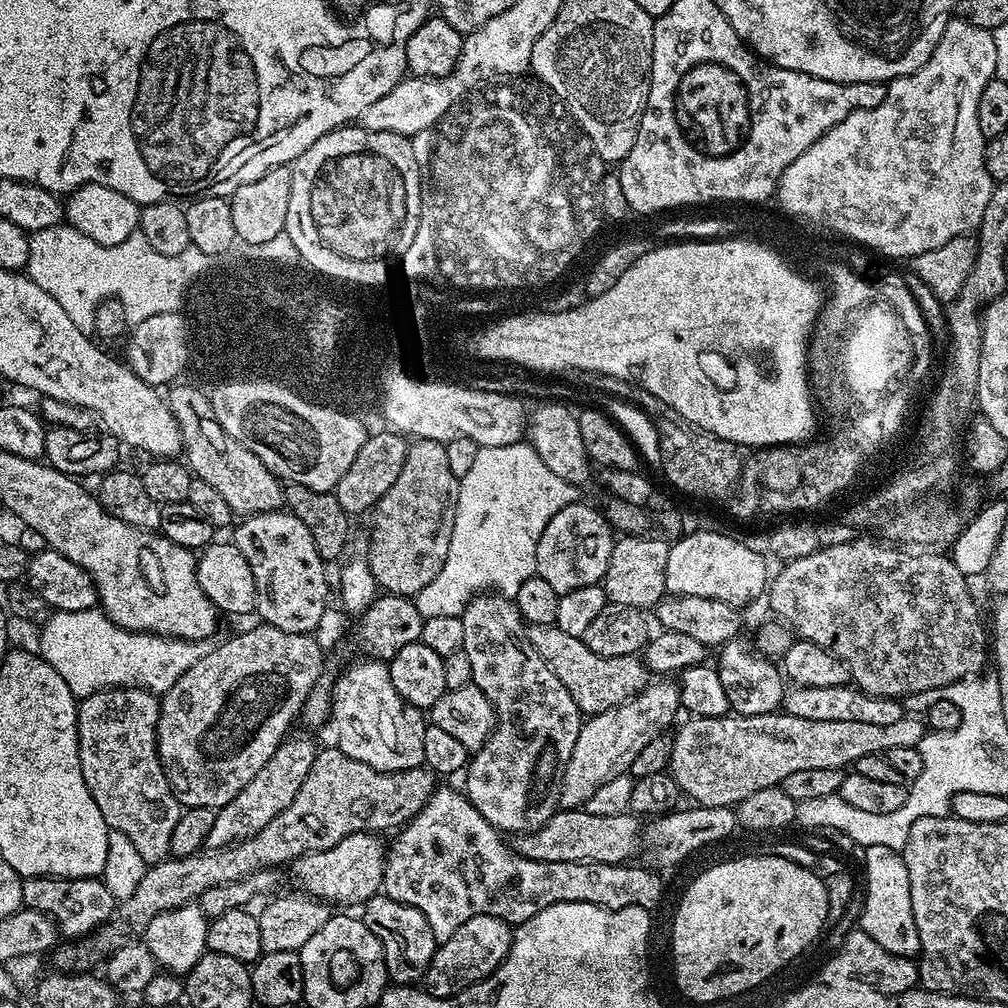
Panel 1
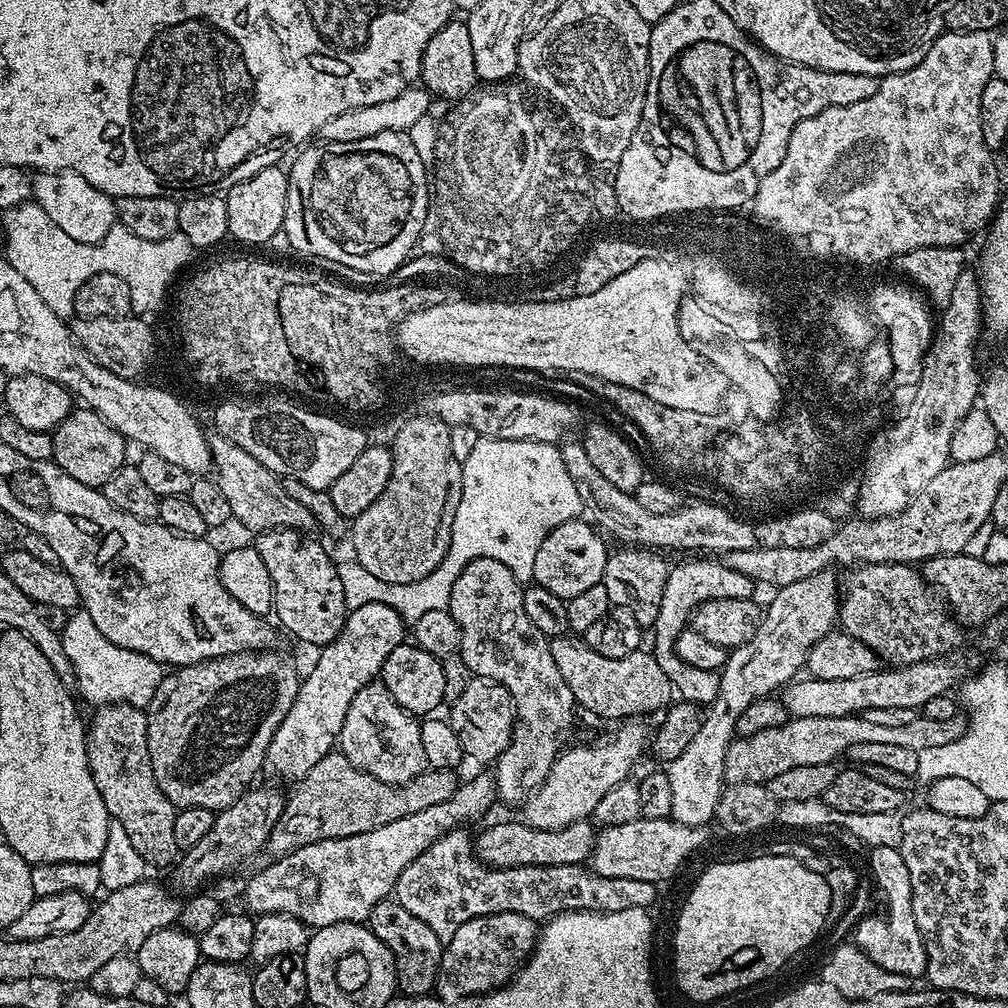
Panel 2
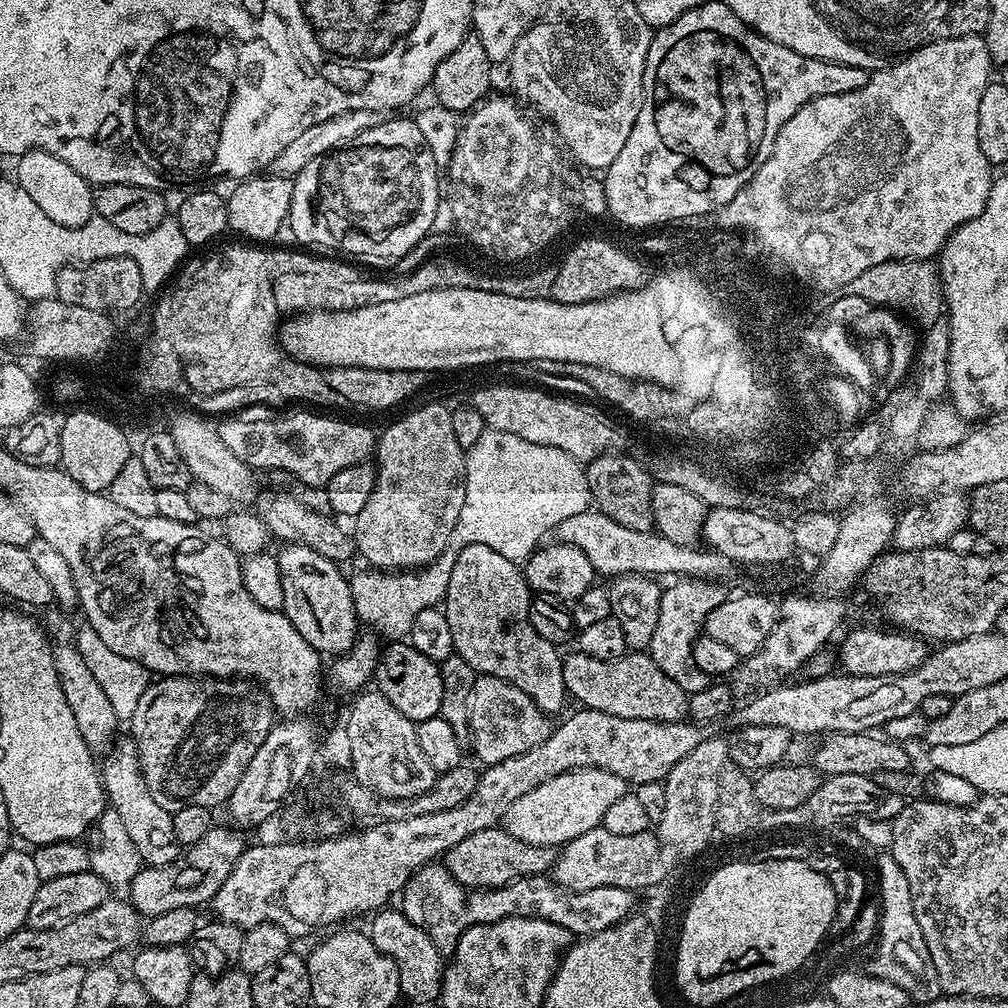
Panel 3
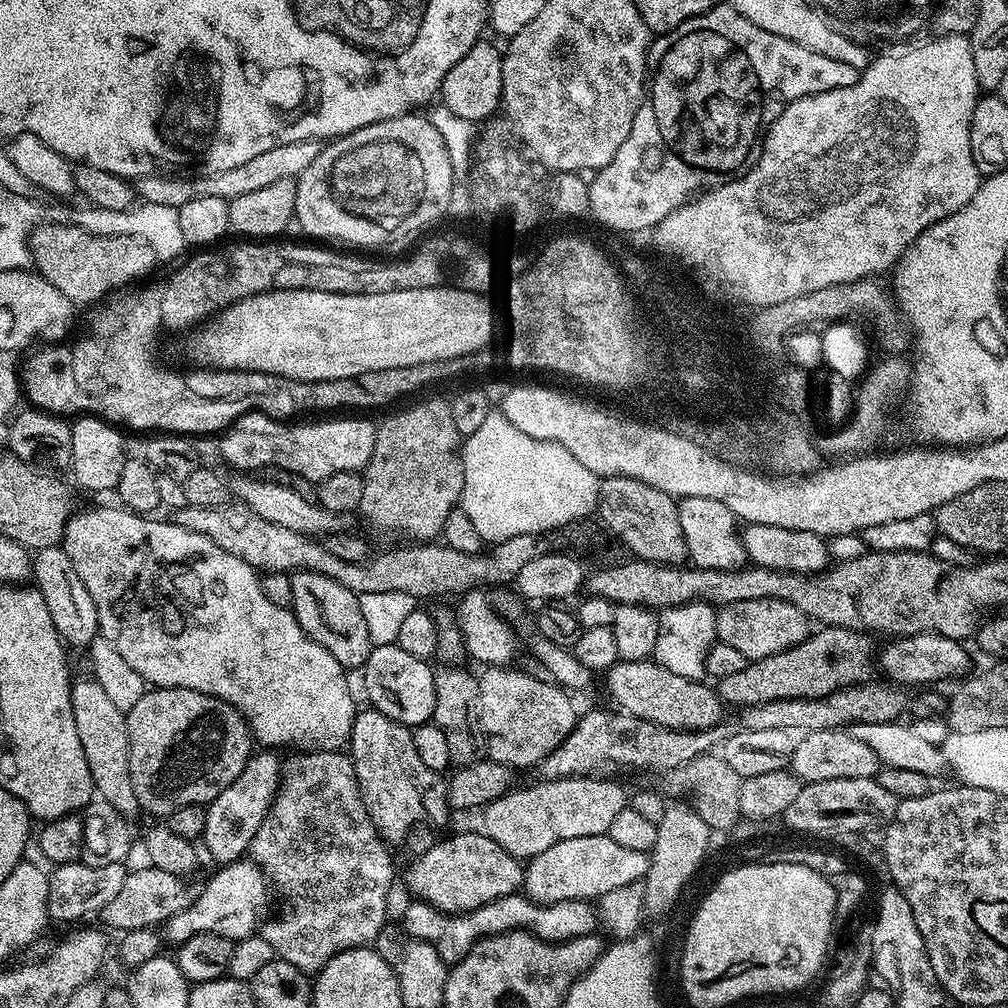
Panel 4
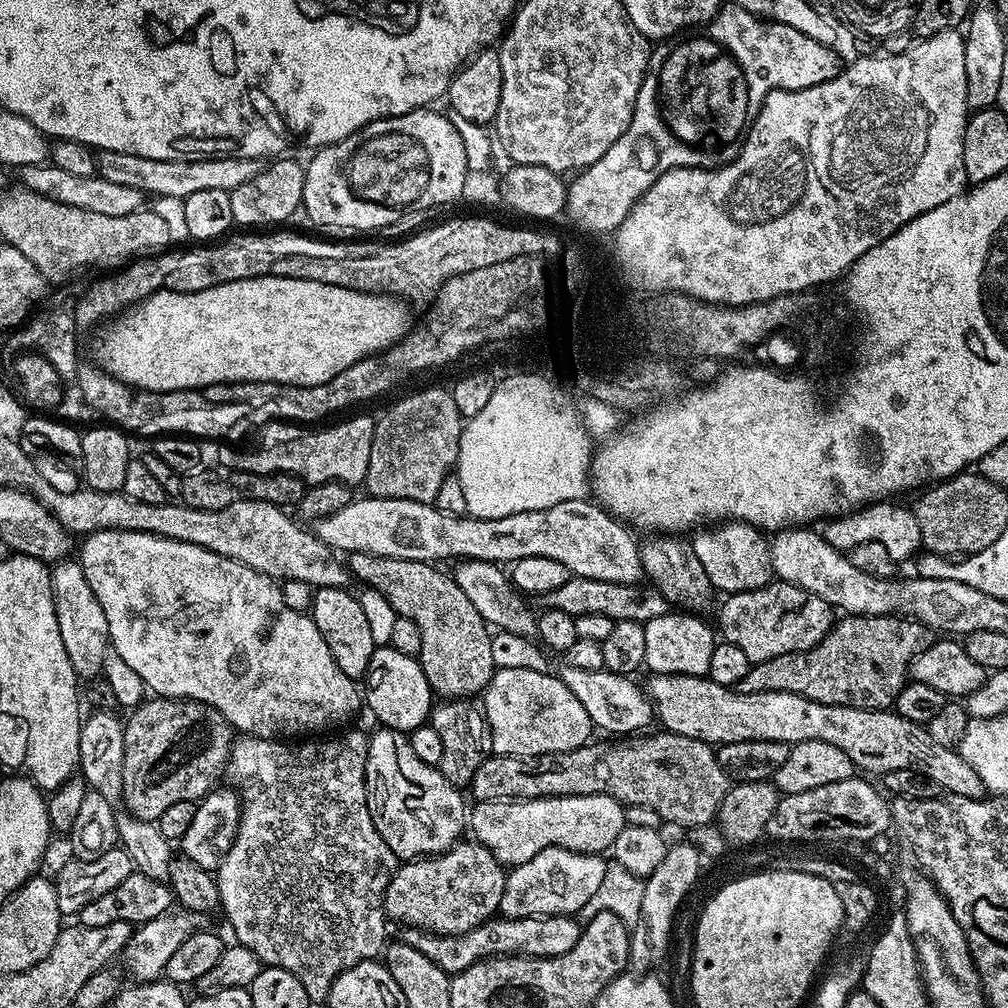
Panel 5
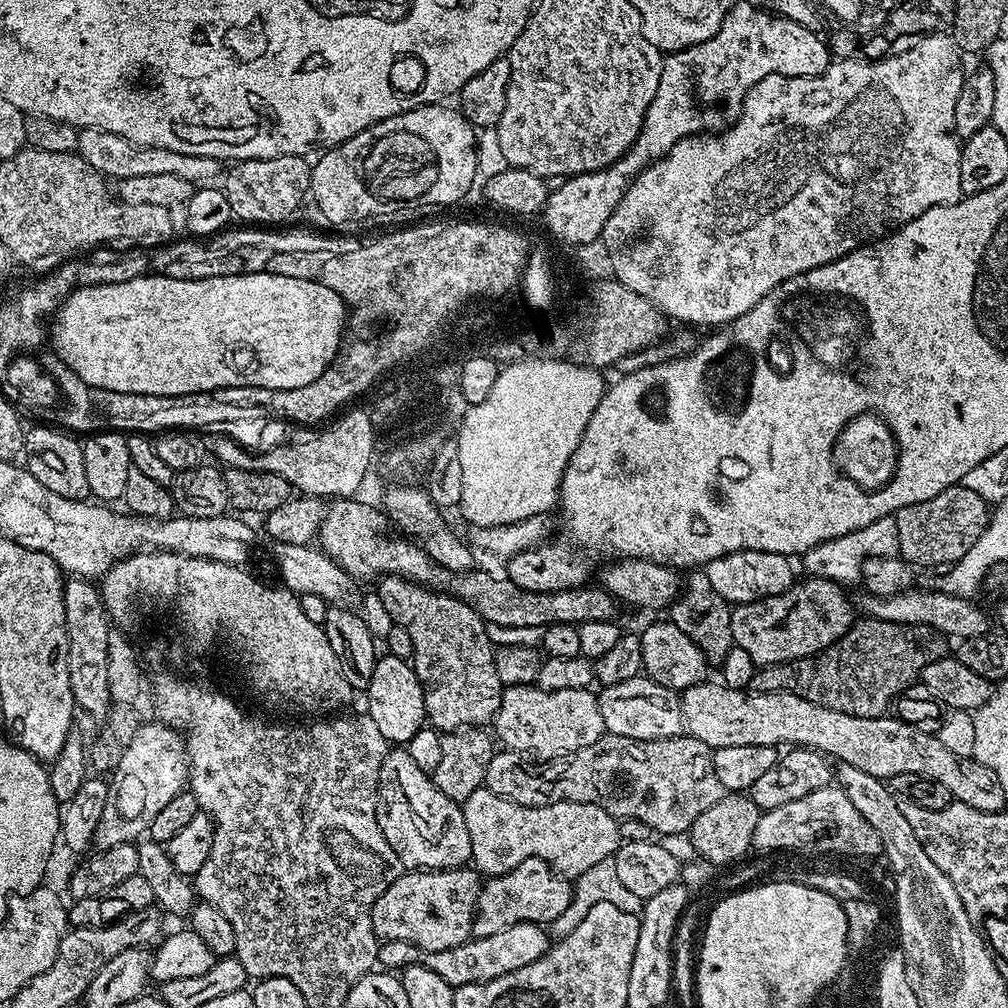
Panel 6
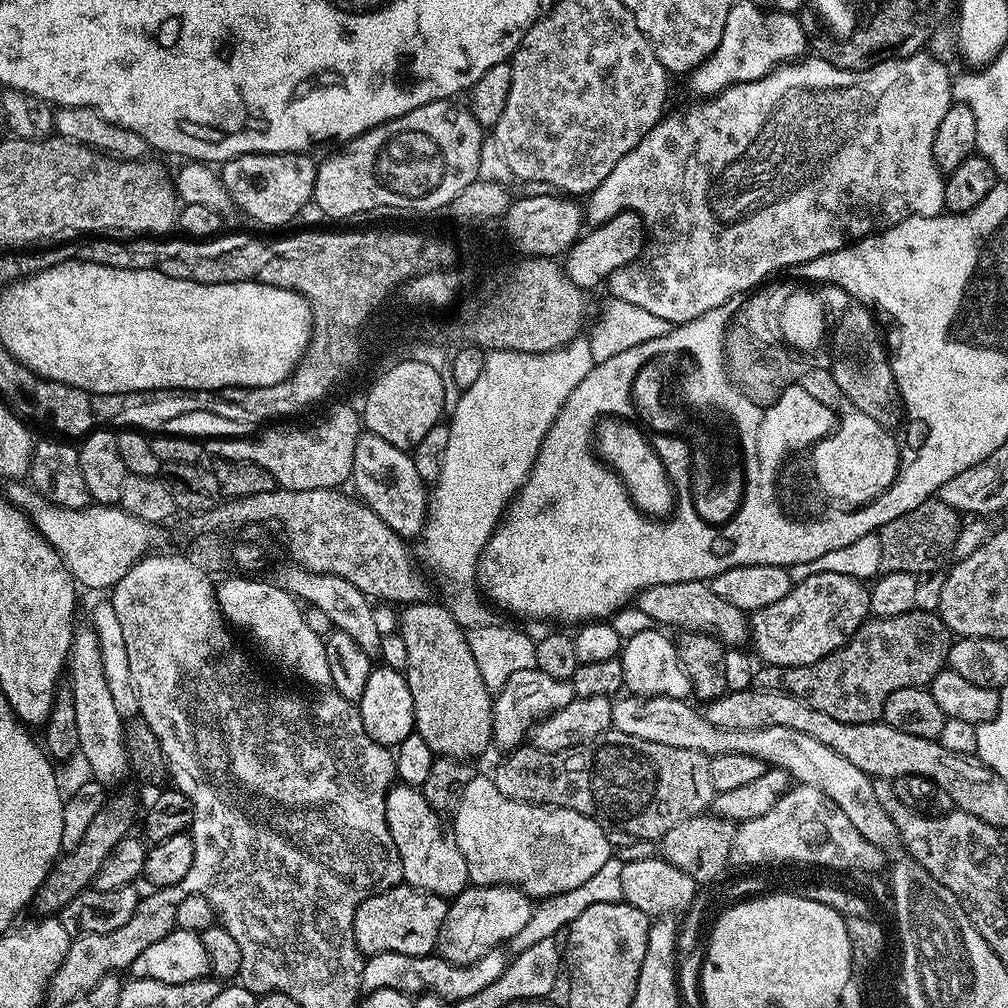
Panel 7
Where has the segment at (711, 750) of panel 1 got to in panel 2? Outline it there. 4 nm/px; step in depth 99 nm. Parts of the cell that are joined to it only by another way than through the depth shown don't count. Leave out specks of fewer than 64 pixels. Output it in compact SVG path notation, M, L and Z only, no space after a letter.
M863 714L842 718L790 718L782 726L733 739L726 754L724 778L728 784L767 785L769 780L778 778L778 774L794 770L794 766L818 766L839 761L839 756L843 752L844 755L851 753L852 747L858 742L890 742L905 750L921 752L930 746L946 746L946 742L962 738L965 727L965 717L960 714L946 718L946 722L937 722L934 718L918 714L914 722L889 728L866 722Z

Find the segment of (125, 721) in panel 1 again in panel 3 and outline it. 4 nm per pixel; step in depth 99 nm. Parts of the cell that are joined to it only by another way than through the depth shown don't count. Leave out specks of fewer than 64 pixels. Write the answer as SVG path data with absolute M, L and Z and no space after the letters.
M131 738L117 739L111 756L112 761L102 768L104 794L113 810L122 817L122 823L130 833L130 842L134 842L141 861L148 866L175 864L182 854L182 846L178 838L174 838L172 813L158 806L154 794L150 794L150 786L146 786L146 778L140 769L140 755L136 749L136 741Z

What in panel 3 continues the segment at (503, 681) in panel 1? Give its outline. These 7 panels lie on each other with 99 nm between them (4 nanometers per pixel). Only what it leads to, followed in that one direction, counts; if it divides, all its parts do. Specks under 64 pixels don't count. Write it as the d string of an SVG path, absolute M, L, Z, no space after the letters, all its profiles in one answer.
M466 544L459 549L452 569L446 572L448 589L444 595L442 611L446 614L446 622L450 622L450 634L454 634L455 655L462 657L477 674L493 676L499 680L518 686L526 694L530 694L533 702L549 714L555 714L566 701L562 666L564 665L557 645L546 642L534 626L530 626L528 611L533 593L524 578L521 565L515 560L498 554L498 550L490 550L490 546Z

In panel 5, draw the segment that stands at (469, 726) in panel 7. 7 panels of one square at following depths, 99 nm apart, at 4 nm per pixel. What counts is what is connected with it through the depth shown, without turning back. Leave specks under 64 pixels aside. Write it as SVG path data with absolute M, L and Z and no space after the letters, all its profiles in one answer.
M350 552L346 556L346 567L353 577L364 584L369 584L378 595L393 608L393 613L418 625L422 633L422 650L418 657L426 682L430 682L433 693L440 698L472 698L472 695L483 693L488 687L493 672L496 671L491 640L493 633L490 625L474 610L470 598L462 594L458 582L451 575L439 572L435 563L426 560L403 560L402 558L382 558L365 552Z

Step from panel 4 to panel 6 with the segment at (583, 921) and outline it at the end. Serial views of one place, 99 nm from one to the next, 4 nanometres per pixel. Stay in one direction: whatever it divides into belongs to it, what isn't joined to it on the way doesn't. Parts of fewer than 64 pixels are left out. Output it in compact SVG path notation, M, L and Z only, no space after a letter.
M522 922L518 926L506 926L506 930L498 930L498 934L469 938L465 944L450 950L422 950L410 942L385 940L379 945L376 962L388 970L403 969L405 964L424 964L446 978L446 982L455 990L471 984L485 984L494 978L502 978L502 974L522 970L522 966L530 966L530 962L545 956L549 947L549 933L541 925Z

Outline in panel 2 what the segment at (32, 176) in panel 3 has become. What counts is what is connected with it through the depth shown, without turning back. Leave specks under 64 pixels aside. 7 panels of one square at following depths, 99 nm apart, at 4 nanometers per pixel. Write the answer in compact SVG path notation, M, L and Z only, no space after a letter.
M40 172L37 177L32 180L32 200L42 210L46 210L50 222L54 222L54 226L58 226L58 230L70 234L70 238L74 238L74 242L101 244L108 231L117 223L117 201L113 197L107 196L102 190L90 186L90 182L86 182L86 178L82 178L77 172Z

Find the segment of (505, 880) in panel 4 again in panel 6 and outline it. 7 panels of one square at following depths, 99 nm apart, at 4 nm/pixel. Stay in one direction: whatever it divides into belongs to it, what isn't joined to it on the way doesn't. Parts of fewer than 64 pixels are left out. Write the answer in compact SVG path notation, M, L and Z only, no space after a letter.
M475 867L404 870L374 902L372 929L377 941L410 942L422 950L450 950L465 944L480 902L481 873Z

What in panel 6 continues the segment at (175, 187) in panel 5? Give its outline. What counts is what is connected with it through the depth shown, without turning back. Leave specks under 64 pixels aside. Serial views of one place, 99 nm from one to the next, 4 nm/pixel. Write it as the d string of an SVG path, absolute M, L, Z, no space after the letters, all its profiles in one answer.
M81 128L77 134L75 151L87 164L94 166L109 181L119 182L128 178L153 177L154 174L174 174L186 178L193 186L204 186L221 175L221 161L194 154L178 154L178 150L162 150L154 146L138 146L118 134L97 128Z

